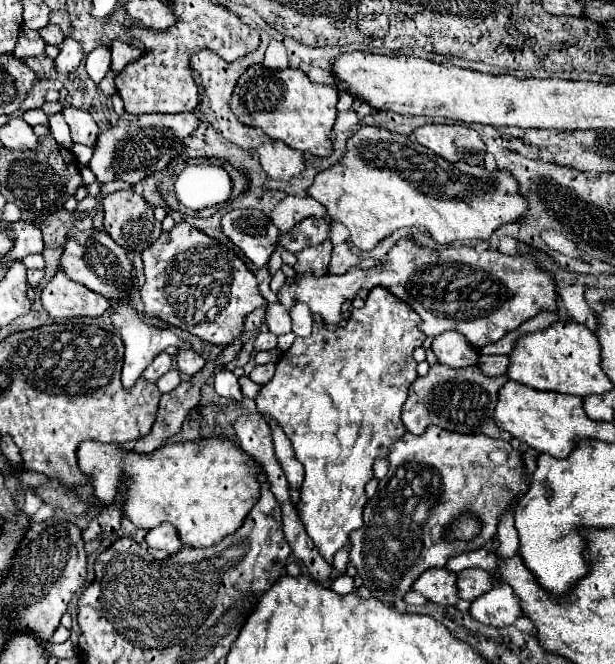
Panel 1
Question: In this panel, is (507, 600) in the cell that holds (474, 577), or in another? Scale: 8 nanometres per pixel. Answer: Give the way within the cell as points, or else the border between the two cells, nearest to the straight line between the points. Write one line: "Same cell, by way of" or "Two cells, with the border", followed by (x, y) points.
Two cells, with the border (471, 601), (481, 596), (481, 594), (485, 594), (485, 592), (489, 592), (489, 590), (492, 590), (494, 588), (494, 583), (496, 581)

